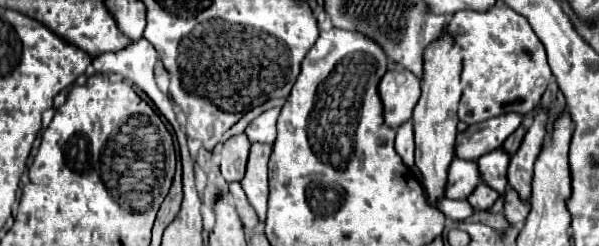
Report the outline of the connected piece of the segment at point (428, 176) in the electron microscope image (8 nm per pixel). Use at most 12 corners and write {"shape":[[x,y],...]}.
{"shape":[[427,47],[413,113],[415,165],[431,207],[455,159],[461,55]]}

